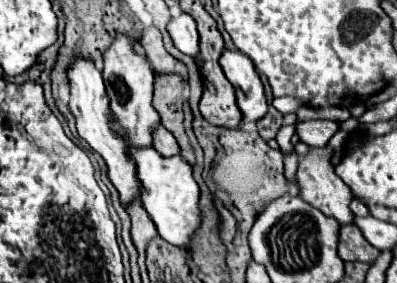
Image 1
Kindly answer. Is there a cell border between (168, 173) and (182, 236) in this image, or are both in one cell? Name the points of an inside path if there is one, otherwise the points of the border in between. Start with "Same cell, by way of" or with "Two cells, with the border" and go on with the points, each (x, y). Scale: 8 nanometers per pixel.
Same cell, by way of (169, 214)

